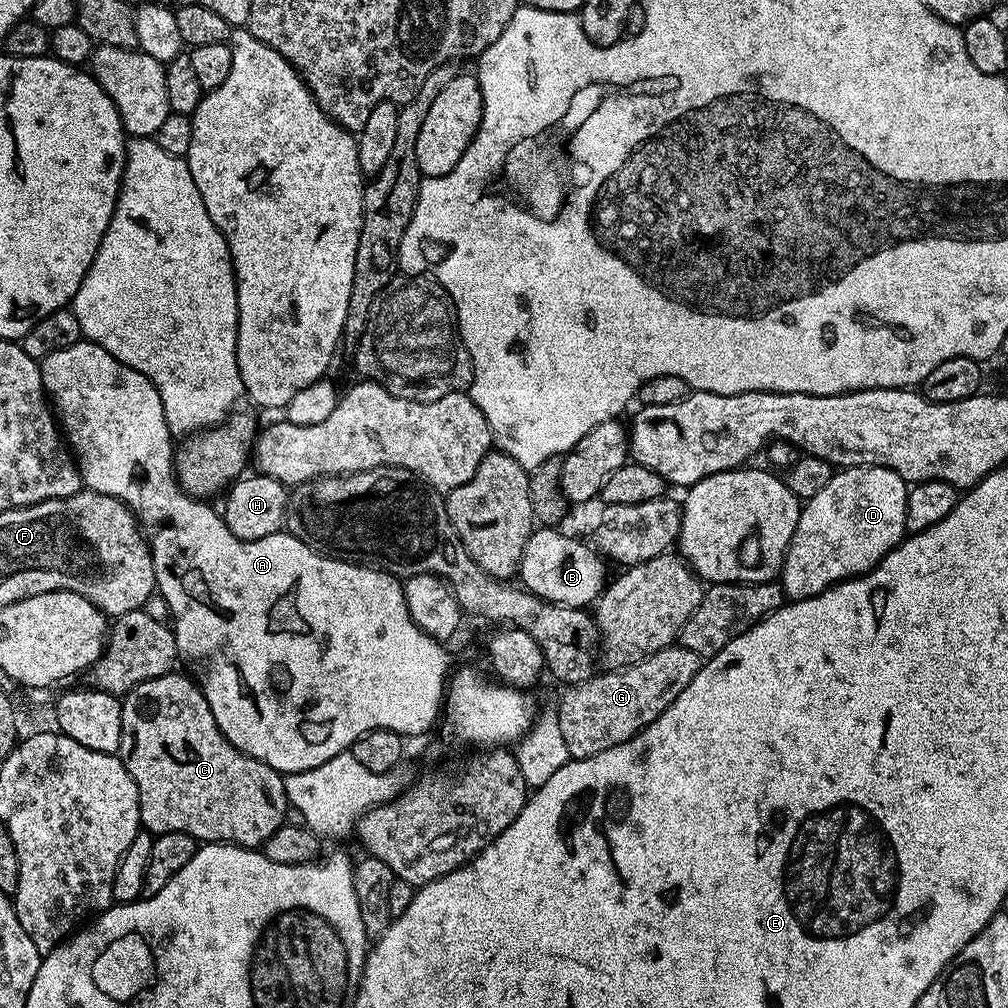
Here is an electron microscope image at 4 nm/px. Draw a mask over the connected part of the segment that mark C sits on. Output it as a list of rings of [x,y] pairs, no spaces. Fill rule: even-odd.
[[[173,670],[167,672],[164,676],[150,678],[138,686],[134,686],[127,692],[122,700],[122,742],[118,753],[123,760],[130,778],[138,786],[140,795],[140,823],[147,831],[153,834],[162,832],[185,832],[190,834],[198,842],[223,842],[226,844],[235,844],[242,848],[259,849],[268,839],[274,830],[278,830],[281,824],[285,823],[289,815],[290,805],[286,798],[284,789],[284,776],[275,772],[266,762],[262,762],[253,756],[247,756],[244,752],[231,744],[230,741],[222,734],[220,727],[214,722],[214,714],[204,697],[204,691],[200,688],[199,683],[191,675],[179,676],[179,671]]]

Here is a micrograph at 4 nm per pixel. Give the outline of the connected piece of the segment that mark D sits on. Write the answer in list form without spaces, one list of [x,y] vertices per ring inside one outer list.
[[[865,466],[862,468],[840,468],[833,471],[828,485],[814,498],[803,501],[798,526],[790,538],[790,546],[784,555],[784,566],[780,569],[778,583],[789,601],[805,600],[841,580],[863,576],[879,564],[880,559],[891,548],[905,539],[906,498],[909,485],[894,470]]]

